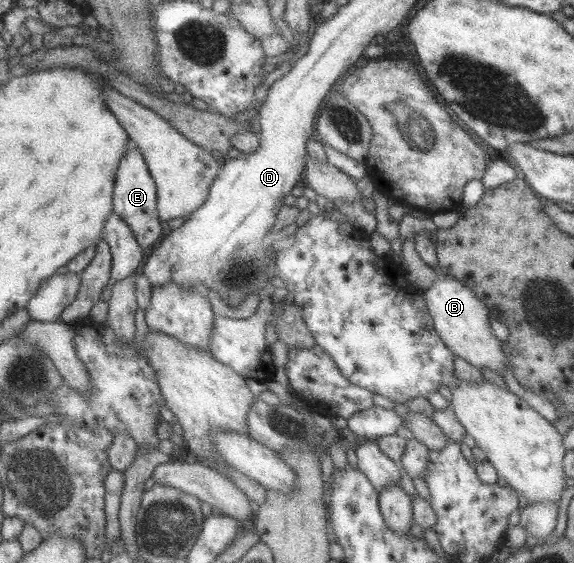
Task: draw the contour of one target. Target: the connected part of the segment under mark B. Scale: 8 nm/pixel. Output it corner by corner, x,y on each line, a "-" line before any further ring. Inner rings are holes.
437,274
435,281
425,290
426,308
433,318
434,328
441,337
443,344
454,356
463,358
466,362
481,370
489,368
498,374
507,368
507,358
503,354
503,342
491,332
489,312
471,292
470,288
460,283
455,277

